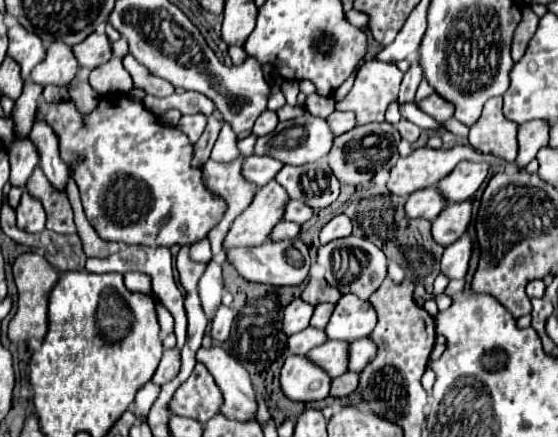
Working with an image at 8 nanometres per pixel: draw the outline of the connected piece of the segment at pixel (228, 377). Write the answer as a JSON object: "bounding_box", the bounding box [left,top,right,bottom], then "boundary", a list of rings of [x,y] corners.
{"bounding_box":[197,345,257,421],"boundary":[[[215,345],[211,349],[201,347],[197,361],[205,363],[223,393],[221,415],[233,421],[253,421],[257,415],[257,399],[247,369]]]}

